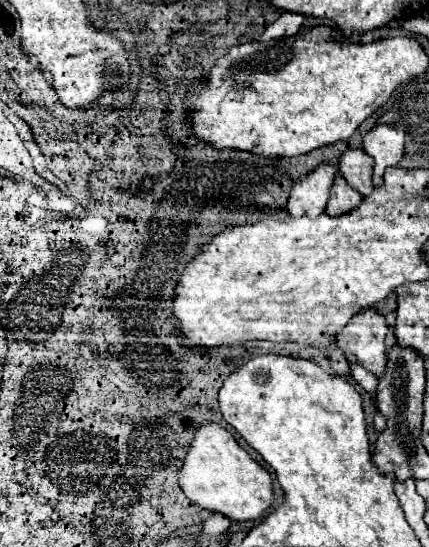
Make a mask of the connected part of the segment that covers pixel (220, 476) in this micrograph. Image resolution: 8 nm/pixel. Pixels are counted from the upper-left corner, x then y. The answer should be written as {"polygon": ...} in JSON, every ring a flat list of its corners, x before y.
{"polygon":[[202,422,188,446,178,472,178,484,188,500,200,508,220,512,236,522,256,520,272,504,270,474,238,446,234,436,214,422]]}

